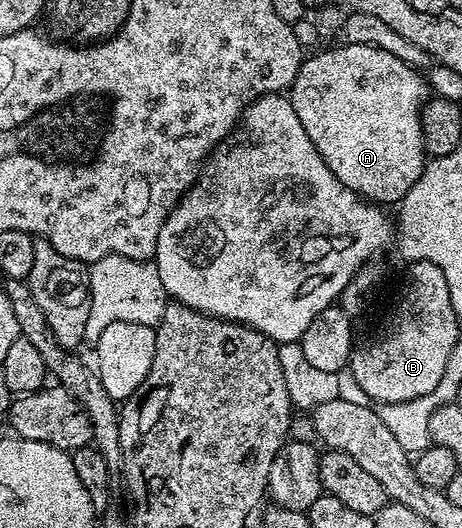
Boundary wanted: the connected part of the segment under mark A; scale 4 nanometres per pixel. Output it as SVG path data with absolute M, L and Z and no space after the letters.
M348 41L342 44L310 59L309 56L302 58L299 73L287 92L289 100L303 129L307 129L307 137L311 137L311 145L319 149L319 157L327 161L327 169L331 169L347 189L378 205L400 204L427 162L421 136L421 106L427 98L426 76L384 49Z

